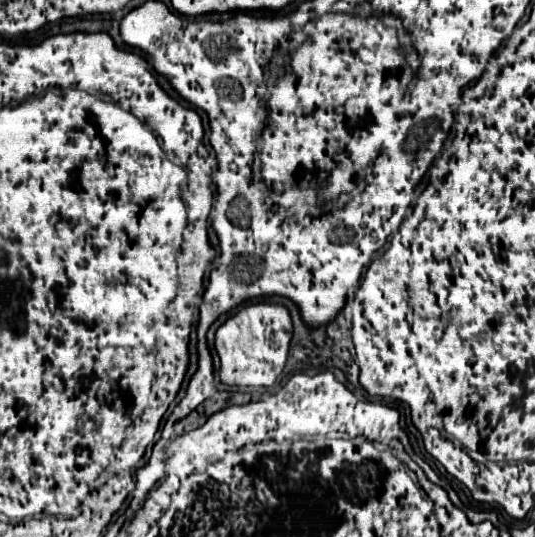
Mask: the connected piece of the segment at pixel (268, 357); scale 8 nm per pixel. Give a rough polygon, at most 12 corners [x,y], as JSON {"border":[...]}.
{"border":[[249,305],[215,333],[223,385],[271,387],[293,325]]}

